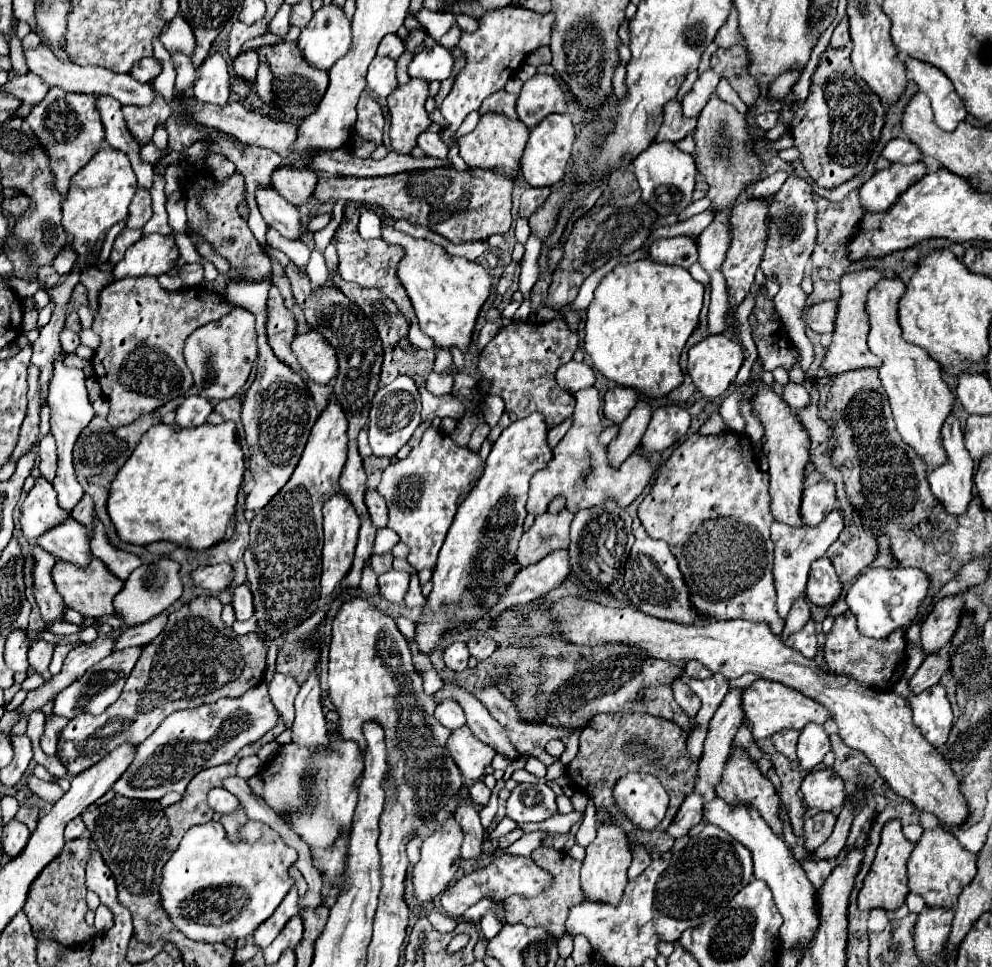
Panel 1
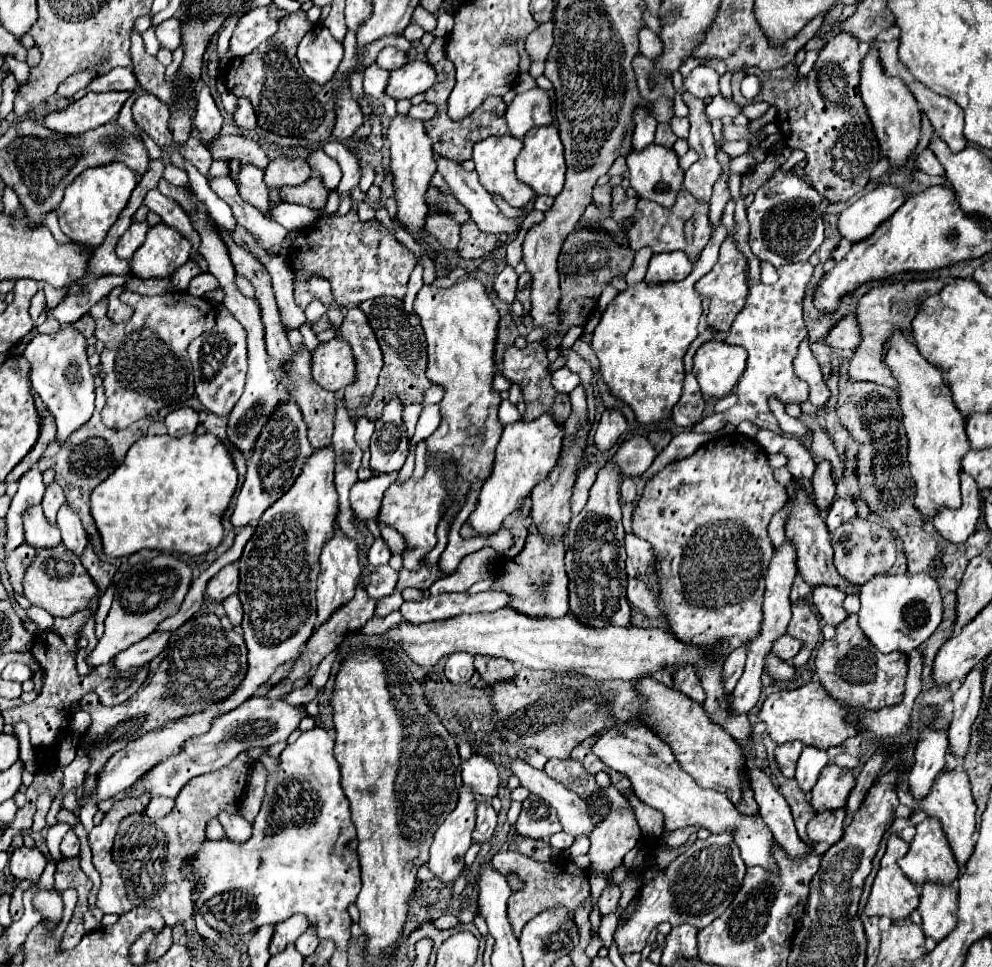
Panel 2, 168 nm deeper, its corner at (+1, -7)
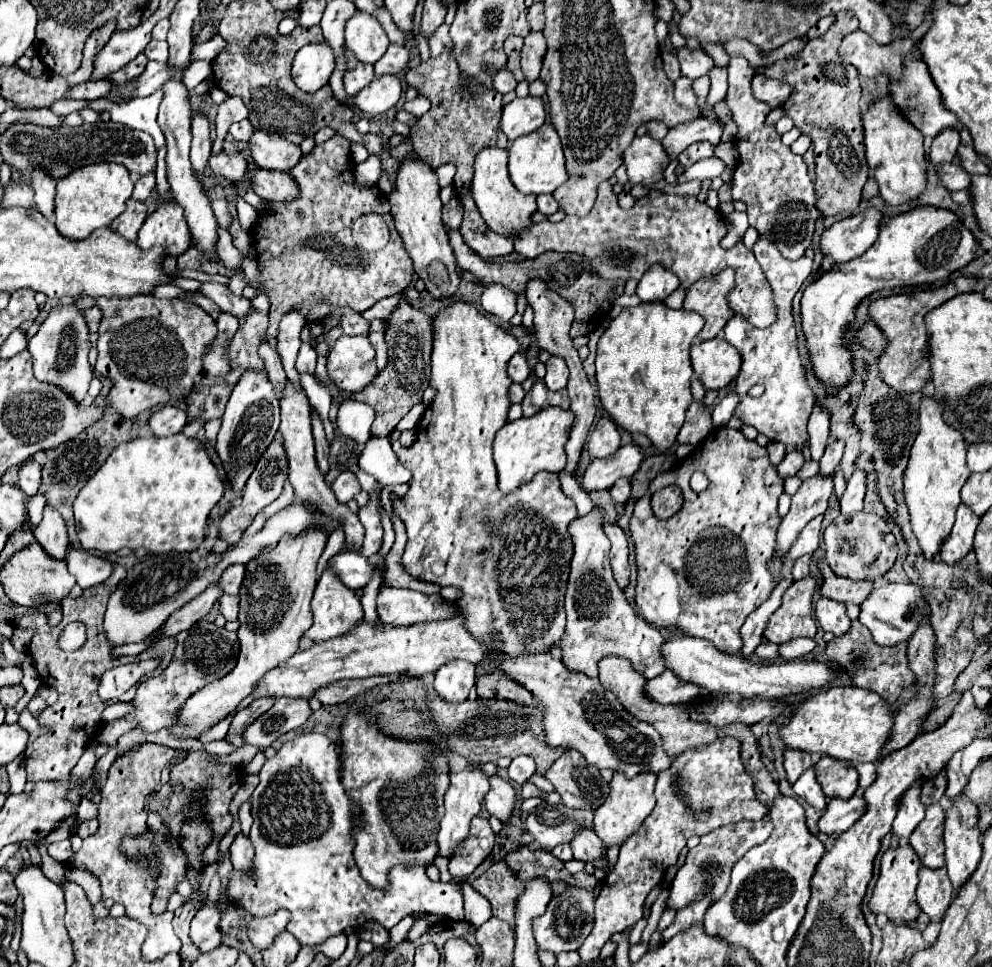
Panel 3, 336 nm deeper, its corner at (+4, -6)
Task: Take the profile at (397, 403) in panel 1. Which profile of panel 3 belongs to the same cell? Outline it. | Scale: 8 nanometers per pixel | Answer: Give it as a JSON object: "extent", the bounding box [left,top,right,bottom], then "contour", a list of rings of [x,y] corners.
{"extent":[359,437,411,487],"contour":[[[371,437],[367,443],[365,443],[365,449],[359,457],[359,467],[363,471],[367,471],[369,475],[373,475],[383,487],[393,487],[393,485],[403,485],[403,483],[409,483],[411,479],[411,473],[409,469],[405,469],[393,449],[391,449],[391,443],[389,443],[389,437]]]}

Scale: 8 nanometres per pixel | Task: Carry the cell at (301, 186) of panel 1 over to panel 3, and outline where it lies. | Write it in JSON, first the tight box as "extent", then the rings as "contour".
{"extent":[249,131,303,171],"contour":[[[253,131],[249,137],[249,151],[259,167],[275,171],[291,171],[303,155],[299,145],[293,145],[283,137],[273,137],[273,133],[261,131]]]}

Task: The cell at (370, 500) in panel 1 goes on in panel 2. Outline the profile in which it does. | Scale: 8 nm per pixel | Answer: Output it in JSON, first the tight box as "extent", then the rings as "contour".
{"extent":[350,474,398,520],"contour":[[[378,474],[366,482],[358,480],[352,486],[350,504],[360,520],[376,520],[382,506],[382,494],[396,478],[398,474]]]}

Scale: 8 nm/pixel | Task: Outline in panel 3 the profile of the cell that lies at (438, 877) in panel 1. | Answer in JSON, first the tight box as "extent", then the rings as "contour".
{"extent":[437,769,489,857],"contour":[[[463,769],[461,773],[457,775],[451,775],[451,785],[445,793],[445,799],[443,799],[443,805],[445,805],[445,817],[441,819],[441,827],[439,827],[439,837],[437,837],[437,843],[439,843],[439,853],[449,857],[451,851],[463,843],[469,835],[469,821],[481,811],[481,803],[483,803],[483,797],[485,793],[489,791],[489,779],[487,775],[481,771],[481,769]]]}

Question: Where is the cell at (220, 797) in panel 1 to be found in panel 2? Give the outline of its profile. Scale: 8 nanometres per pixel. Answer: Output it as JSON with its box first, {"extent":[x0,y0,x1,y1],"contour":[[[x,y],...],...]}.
{"extent":[216,810,252,842],"contour":[[[222,810],[218,816],[216,816],[226,832],[226,836],[234,842],[246,842],[252,834],[252,824],[246,822],[240,814],[228,814],[226,810]]]}

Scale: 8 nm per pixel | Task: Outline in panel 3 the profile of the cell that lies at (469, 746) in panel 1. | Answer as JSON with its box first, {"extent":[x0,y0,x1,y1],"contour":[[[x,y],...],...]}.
{"extent":[485,775,515,823],"contour":[[[499,775],[489,777],[489,783],[491,789],[485,795],[485,807],[489,815],[497,817],[501,823],[507,823],[515,809],[515,789],[511,787],[509,781],[501,779]]]}

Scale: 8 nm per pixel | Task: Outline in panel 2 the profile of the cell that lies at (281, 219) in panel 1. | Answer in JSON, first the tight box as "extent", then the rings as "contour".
{"extent":[238,166,272,216],"contour":[[[242,166],[238,174],[238,194],[252,206],[256,206],[260,212],[270,216],[272,204],[270,204],[270,192],[262,182],[262,170],[256,166]]]}

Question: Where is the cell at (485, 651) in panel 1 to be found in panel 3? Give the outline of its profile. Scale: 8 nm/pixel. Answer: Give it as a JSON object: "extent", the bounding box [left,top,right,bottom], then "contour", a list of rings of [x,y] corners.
{"extent":[477,673,533,705],"contour":[[[491,673],[491,675],[483,675],[483,677],[477,677],[477,695],[481,699],[491,699],[491,697],[497,697],[497,699],[505,699],[505,701],[517,701],[519,705],[533,705],[533,695],[521,687],[519,683],[511,681],[505,673]]]}

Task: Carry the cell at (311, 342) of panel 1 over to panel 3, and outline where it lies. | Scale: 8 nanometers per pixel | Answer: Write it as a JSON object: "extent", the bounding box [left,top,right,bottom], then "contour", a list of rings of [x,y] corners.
{"extent":[327,335,377,395],"contour":[[[343,335],[335,341],[327,359],[329,377],[345,391],[345,395],[359,393],[377,377],[375,349],[365,335]]]}

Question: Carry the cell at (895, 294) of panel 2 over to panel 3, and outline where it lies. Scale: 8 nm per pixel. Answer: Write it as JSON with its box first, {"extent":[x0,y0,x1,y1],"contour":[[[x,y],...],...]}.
{"extent":[869,275,975,393],"contour":[[[961,275],[955,281],[939,287],[939,289],[927,289],[927,291],[919,291],[919,293],[911,293],[911,295],[891,295],[891,297],[877,299],[871,303],[869,313],[889,339],[889,345],[879,359],[879,369],[889,387],[893,387],[901,393],[913,393],[913,391],[921,391],[931,381],[925,313],[933,311],[937,305],[943,305],[945,301],[953,299],[955,295],[961,295],[967,291],[975,291],[975,279]]]}

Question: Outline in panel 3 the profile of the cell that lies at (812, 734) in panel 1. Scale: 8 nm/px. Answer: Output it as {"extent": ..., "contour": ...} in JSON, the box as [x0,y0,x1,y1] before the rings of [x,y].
{"extent":[793,769,827,811],"contour":[[[813,769],[805,771],[805,773],[797,779],[797,783],[793,785],[793,791],[795,791],[795,795],[803,797],[811,807],[815,807],[815,809],[819,809],[819,811],[823,811],[825,805],[827,805],[827,797],[825,797],[823,789],[819,787]]]}

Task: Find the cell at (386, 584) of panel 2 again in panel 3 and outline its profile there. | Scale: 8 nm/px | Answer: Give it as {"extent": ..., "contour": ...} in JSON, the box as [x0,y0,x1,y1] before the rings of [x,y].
{"extent":[329,551,373,591],"contour":[[[339,551],[329,559],[331,571],[353,591],[365,587],[373,575],[373,567],[361,553]]]}

